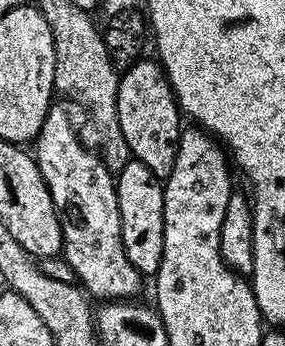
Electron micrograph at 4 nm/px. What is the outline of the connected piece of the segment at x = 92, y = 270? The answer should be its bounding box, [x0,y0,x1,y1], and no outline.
[36,105,144,301]

